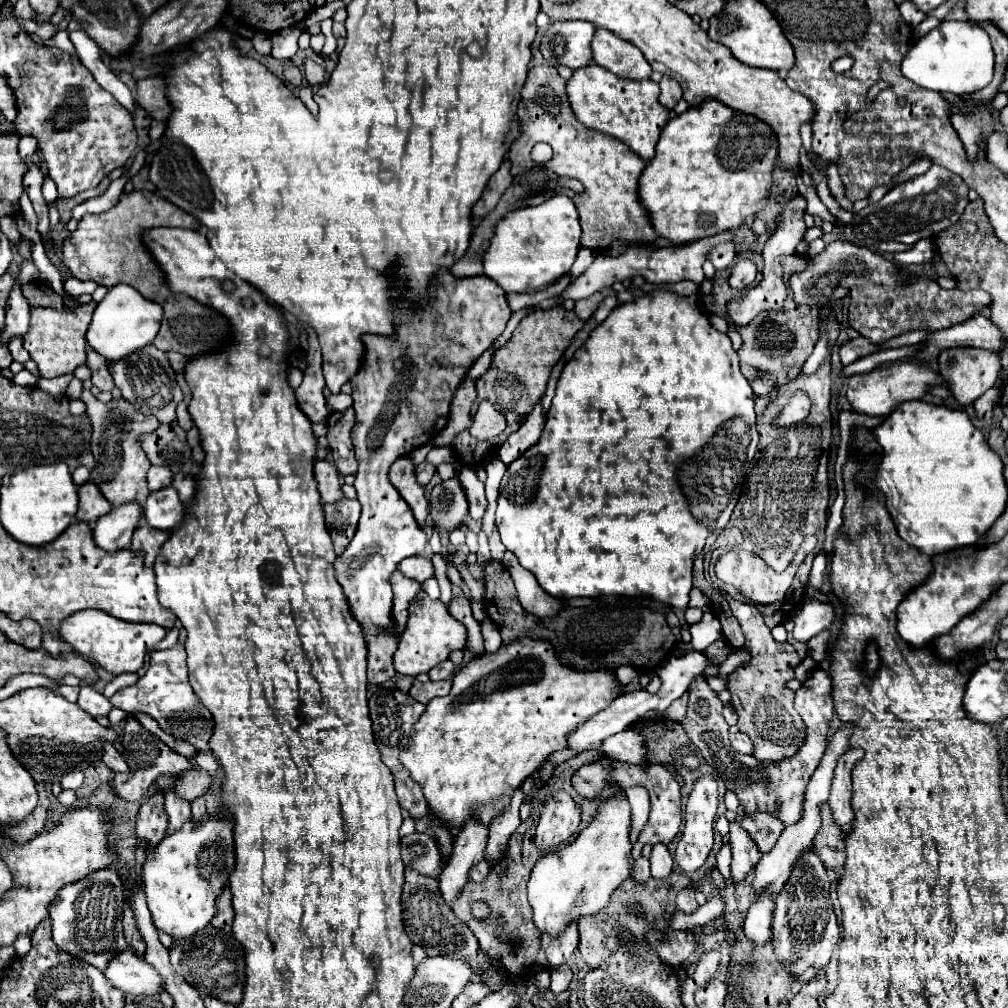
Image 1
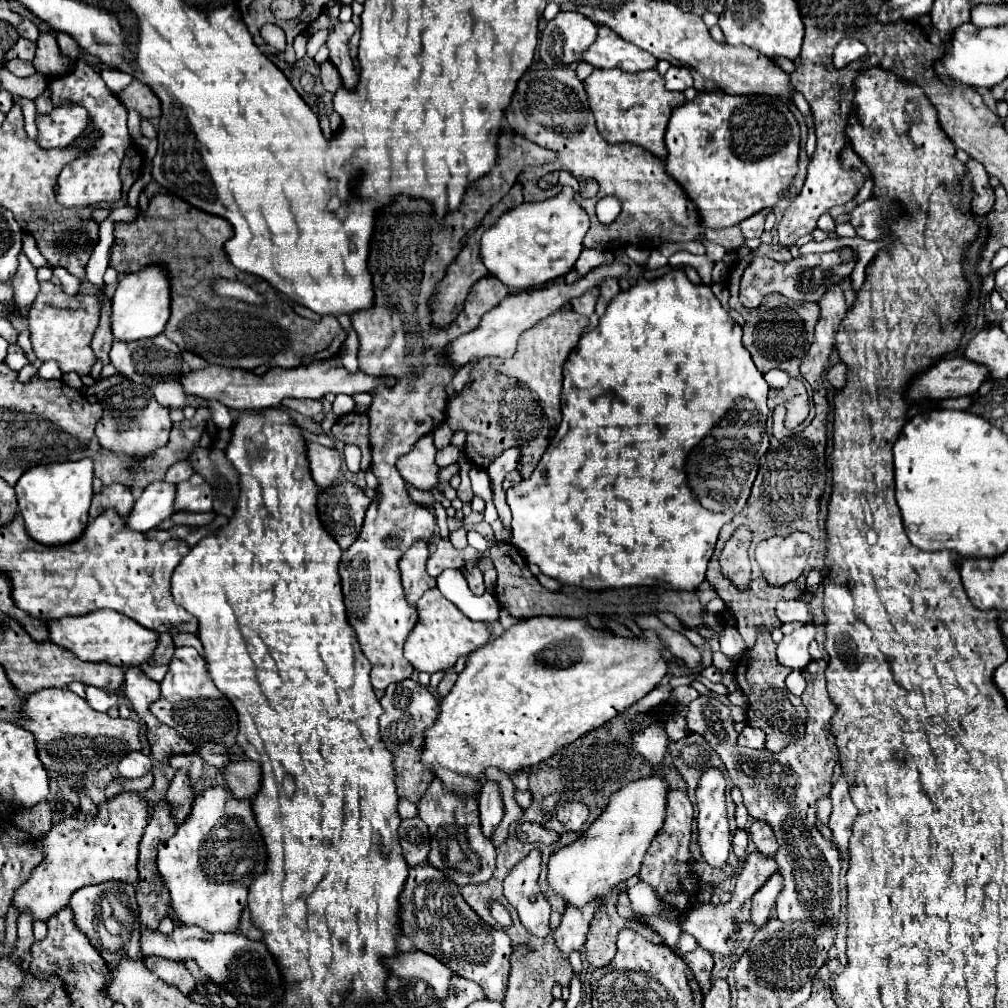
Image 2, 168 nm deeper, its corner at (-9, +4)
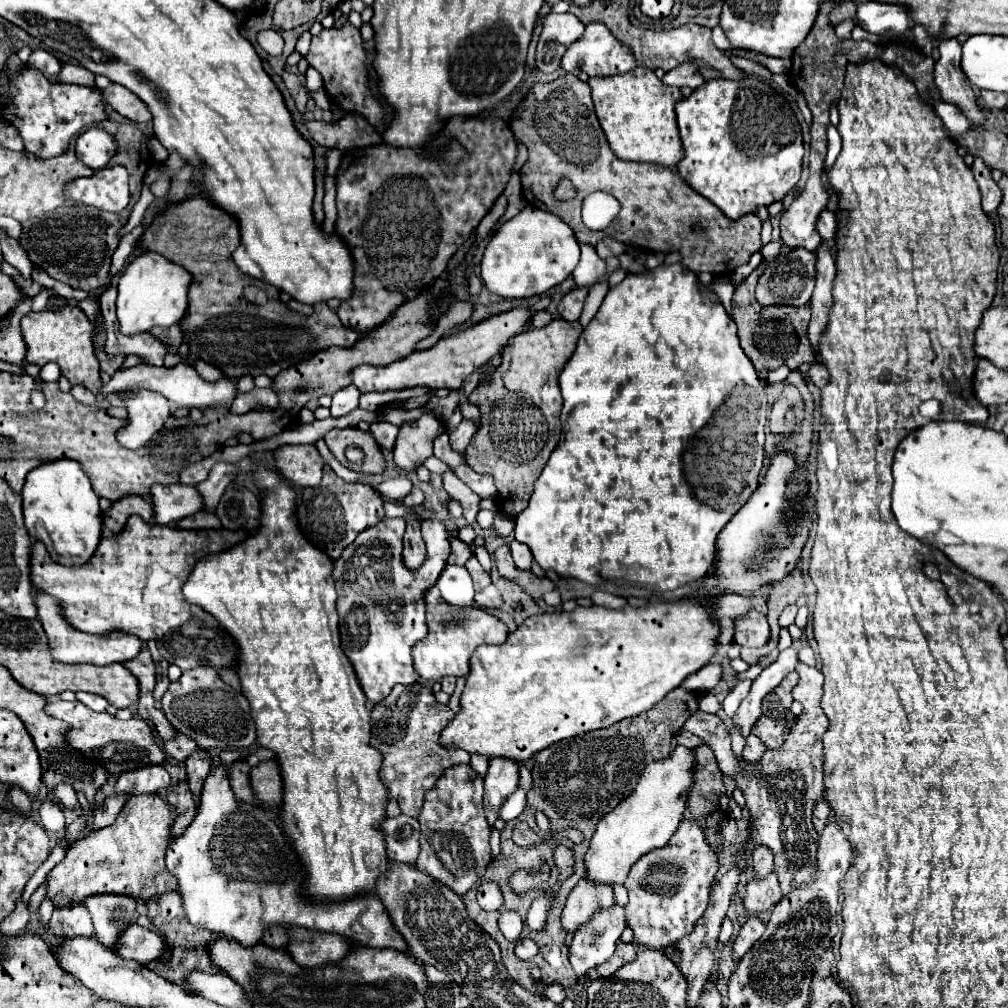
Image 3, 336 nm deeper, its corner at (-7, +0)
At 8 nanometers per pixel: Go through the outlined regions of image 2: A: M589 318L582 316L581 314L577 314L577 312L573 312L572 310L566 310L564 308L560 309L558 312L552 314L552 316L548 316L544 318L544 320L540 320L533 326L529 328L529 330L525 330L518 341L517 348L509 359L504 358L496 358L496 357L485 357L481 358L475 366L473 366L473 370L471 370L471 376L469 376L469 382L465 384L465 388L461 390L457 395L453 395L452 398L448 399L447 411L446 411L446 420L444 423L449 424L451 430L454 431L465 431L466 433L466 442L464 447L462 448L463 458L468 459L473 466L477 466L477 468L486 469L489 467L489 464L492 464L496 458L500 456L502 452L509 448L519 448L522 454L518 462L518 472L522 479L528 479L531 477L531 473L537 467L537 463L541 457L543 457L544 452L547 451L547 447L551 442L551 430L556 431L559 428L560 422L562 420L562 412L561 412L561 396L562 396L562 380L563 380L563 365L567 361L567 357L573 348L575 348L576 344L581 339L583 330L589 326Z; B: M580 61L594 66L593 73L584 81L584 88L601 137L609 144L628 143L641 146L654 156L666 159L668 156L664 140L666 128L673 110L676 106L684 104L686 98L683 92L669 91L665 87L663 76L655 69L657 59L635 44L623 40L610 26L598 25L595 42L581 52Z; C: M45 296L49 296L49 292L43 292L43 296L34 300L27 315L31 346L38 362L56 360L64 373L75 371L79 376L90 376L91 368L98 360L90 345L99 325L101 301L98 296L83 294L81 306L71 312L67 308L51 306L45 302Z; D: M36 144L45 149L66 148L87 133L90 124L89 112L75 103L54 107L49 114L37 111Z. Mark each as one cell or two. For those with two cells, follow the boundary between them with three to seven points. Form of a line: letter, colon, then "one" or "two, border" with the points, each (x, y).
A: one
B: two, border (654, 68), (635, 72), (618, 68), (594, 69)
C: one
D: one

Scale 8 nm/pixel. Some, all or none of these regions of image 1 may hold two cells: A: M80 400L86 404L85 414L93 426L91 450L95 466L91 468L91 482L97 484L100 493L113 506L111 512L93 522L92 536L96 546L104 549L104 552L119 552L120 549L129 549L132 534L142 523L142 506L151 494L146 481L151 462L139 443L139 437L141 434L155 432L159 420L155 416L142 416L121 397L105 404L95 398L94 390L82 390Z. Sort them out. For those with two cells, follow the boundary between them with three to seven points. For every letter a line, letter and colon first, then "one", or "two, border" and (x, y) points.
A: two, border (141, 506), (137, 503), (129, 502), (113, 507)

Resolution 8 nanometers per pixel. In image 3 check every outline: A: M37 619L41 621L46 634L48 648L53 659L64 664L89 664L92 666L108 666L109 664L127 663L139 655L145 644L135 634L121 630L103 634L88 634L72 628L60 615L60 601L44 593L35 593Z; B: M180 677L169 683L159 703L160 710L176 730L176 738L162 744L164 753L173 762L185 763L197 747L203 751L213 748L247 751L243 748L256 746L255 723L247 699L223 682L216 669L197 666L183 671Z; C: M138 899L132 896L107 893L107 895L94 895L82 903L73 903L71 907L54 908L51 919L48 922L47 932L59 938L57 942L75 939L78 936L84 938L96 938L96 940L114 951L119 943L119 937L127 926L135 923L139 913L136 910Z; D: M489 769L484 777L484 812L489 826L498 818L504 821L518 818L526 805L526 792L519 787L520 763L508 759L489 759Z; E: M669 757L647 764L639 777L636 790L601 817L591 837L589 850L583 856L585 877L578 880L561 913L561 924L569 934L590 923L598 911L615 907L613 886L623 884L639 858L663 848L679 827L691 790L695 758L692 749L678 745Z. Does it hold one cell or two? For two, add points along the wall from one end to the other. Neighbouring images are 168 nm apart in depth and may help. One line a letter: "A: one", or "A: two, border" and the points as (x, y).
A: one
B: two, border (176, 733), (188, 735), (198, 746)
C: two, border (82, 903), (90, 914), (94, 936)
D: two, border (518, 787), (502, 803), (499, 811), (500, 817)
E: two, border (584, 879), (593, 883), (607, 883), (612, 887)

